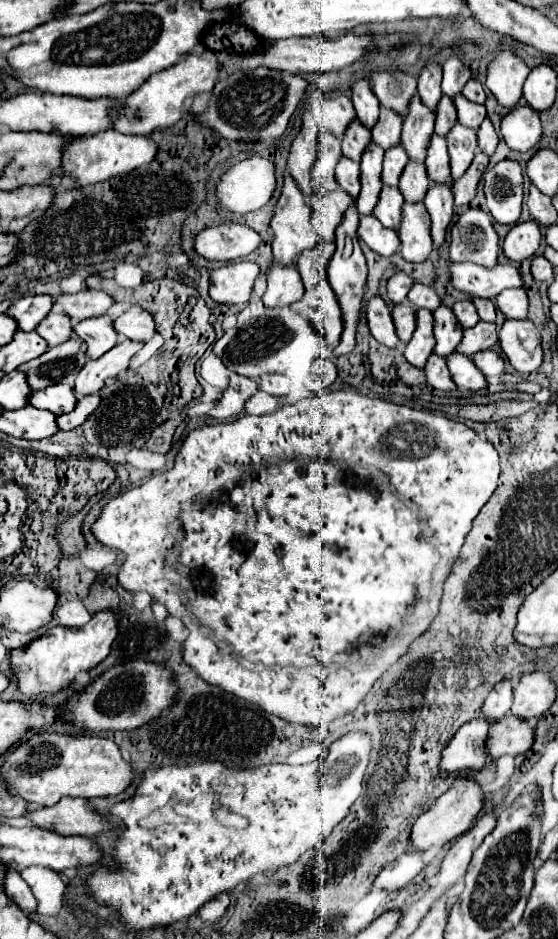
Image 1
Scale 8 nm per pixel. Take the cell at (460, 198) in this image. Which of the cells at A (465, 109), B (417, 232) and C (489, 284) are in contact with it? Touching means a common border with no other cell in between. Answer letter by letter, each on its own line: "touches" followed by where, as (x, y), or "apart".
A: apart
B: apart
C: apart

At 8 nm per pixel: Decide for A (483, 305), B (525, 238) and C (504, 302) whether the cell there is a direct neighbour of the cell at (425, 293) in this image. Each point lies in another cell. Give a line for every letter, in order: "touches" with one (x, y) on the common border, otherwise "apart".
A: apart
B: apart
C: apart

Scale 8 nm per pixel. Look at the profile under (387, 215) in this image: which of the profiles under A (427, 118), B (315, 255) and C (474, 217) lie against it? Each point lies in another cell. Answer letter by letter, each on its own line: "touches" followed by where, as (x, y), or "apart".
A: apart
B: apart
C: apart

